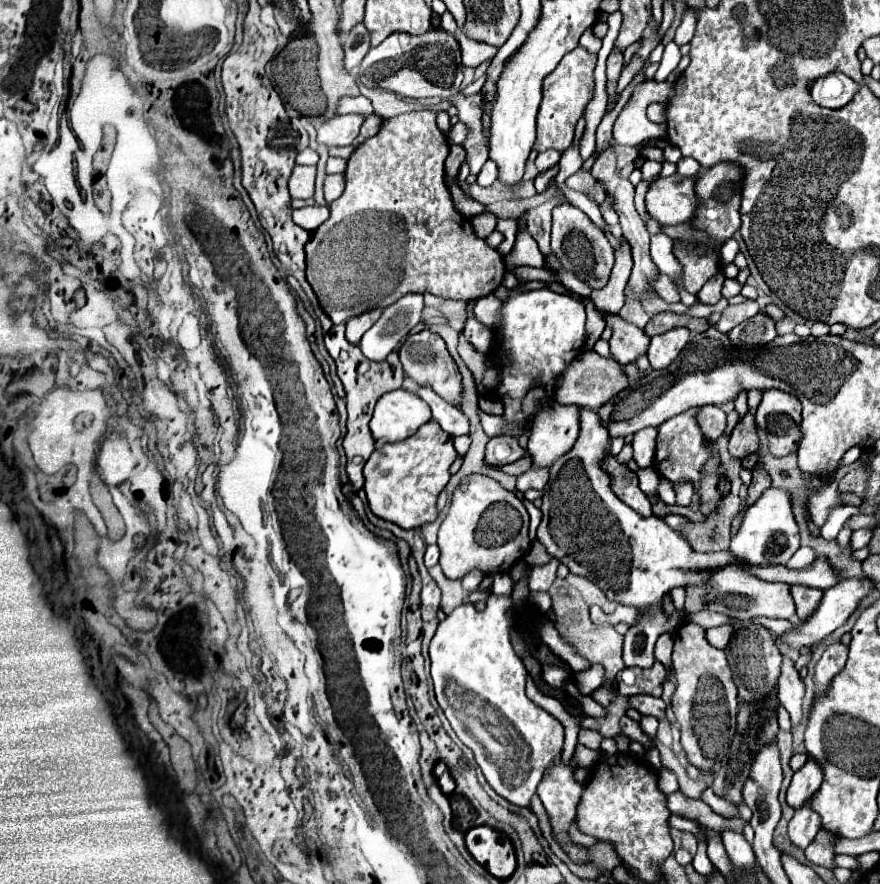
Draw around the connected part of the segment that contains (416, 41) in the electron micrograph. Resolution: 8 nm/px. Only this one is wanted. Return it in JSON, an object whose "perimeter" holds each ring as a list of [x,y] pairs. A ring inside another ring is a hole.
{"perimeter":[[[432,29],[426,35],[392,33],[378,47],[370,47],[368,55],[362,59],[358,69],[358,81],[370,89],[384,89],[398,93],[400,97],[412,97],[412,99],[422,99],[422,97],[452,99],[458,109],[460,121],[466,123],[470,129],[468,139],[464,141],[462,147],[468,153],[466,159],[470,163],[470,173],[478,175],[488,159],[488,139],[482,129],[482,95],[478,93],[474,97],[464,97],[460,93],[460,77],[462,71],[460,71],[458,41],[442,29]]]}

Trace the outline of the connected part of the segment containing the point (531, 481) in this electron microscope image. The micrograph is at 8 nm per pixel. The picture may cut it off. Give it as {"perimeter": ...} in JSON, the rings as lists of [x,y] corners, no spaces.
{"perimeter":[[[528,469],[516,479],[516,489],[518,491],[528,491],[528,489],[538,489],[542,491],[548,483],[548,469]]]}

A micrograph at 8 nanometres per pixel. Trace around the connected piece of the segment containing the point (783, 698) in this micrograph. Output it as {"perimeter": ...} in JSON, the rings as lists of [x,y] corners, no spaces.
{"perimeter":[[[786,657],[782,661],[782,675],[780,675],[780,685],[778,685],[778,701],[790,713],[792,731],[802,721],[802,697],[804,697],[804,683],[802,683],[798,671],[794,669],[792,661]]]}

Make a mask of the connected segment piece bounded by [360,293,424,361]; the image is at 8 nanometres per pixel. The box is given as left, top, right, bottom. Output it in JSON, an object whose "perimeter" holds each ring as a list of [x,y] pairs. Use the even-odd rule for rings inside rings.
{"perimeter":[[[408,293],[394,305],[382,311],[382,317],[364,333],[360,341],[362,353],[370,361],[384,361],[404,339],[414,325],[420,323],[424,299],[418,293]]]}

